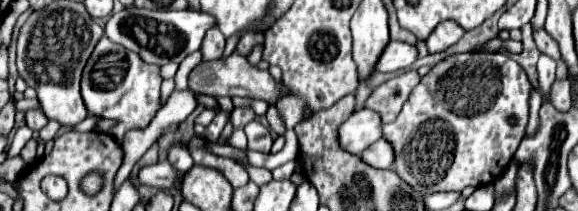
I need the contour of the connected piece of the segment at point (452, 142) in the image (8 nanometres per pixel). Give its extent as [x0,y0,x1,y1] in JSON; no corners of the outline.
[382,51,532,195]

